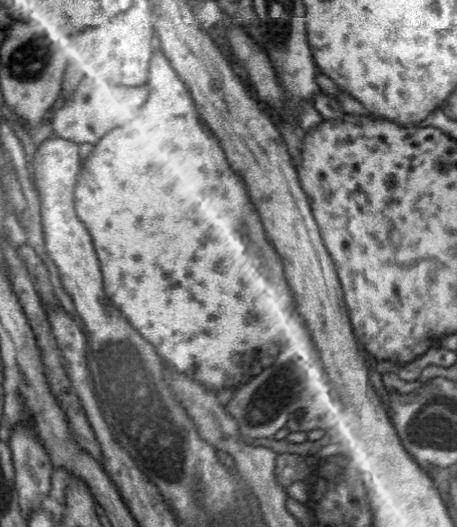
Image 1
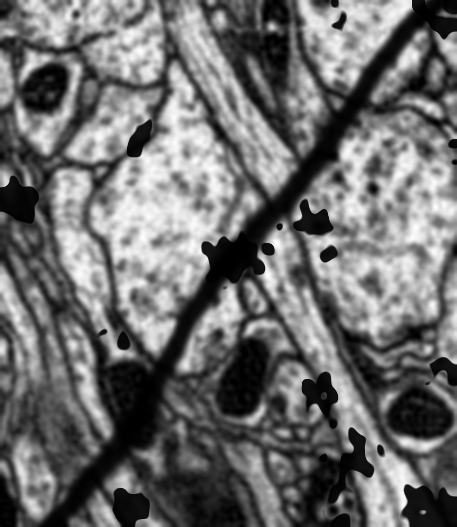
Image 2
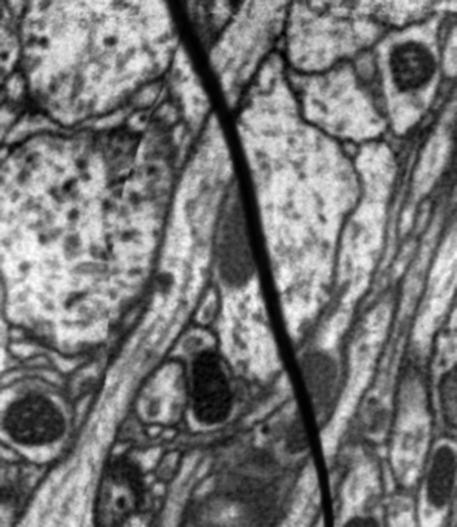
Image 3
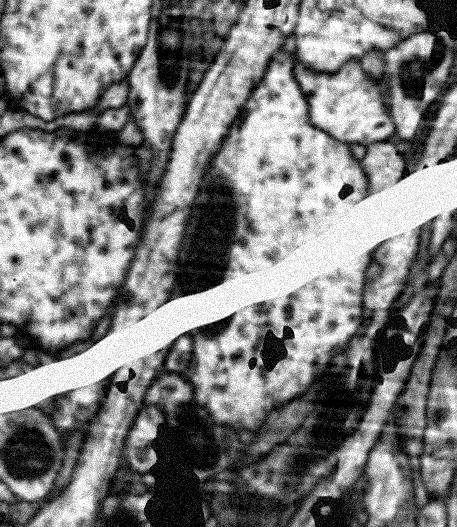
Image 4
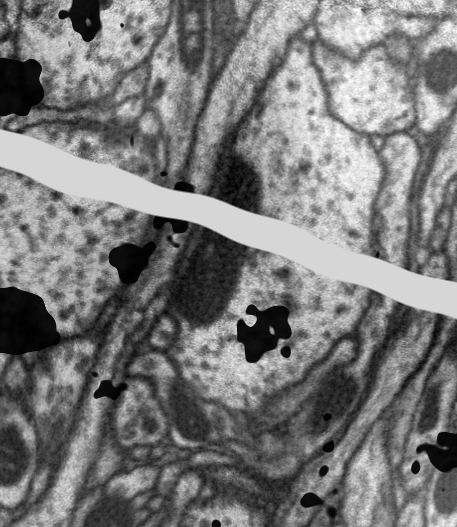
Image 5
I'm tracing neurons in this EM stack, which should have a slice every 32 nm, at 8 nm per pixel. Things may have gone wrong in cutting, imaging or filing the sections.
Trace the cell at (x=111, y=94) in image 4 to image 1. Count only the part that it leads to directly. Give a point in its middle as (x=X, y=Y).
(x=324, y=83)

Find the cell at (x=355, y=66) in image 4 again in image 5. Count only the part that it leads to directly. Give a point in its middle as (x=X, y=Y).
(x=370, y=94)

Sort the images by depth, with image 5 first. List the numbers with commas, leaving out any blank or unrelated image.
5, 4, 3, 2, 1

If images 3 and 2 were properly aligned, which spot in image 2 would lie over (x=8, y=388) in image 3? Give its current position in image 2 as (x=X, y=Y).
(x=441, y=386)

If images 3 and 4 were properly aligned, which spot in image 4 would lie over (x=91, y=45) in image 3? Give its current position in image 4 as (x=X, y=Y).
(x=64, y=49)

